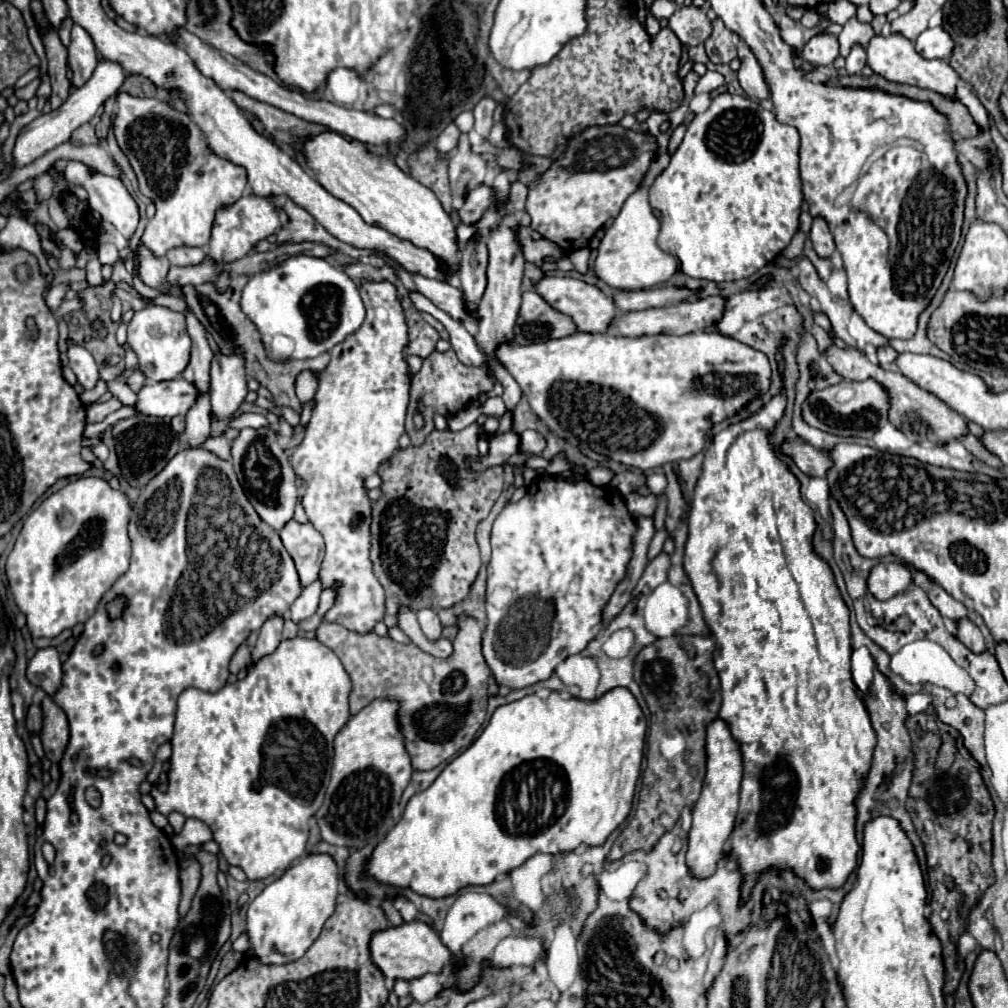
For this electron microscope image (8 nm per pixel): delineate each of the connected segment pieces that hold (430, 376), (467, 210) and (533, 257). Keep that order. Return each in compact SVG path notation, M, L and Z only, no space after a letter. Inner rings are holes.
M433 350L425 360L423 366L417 374L411 376L411 388L409 388L409 412L407 412L407 422L405 422L405 430L411 438L413 446L421 446L425 442L425 438L435 430L433 424L433 416L441 414L441 416L455 416L459 410L467 408L479 394L489 392L495 384L495 378L489 378L489 374L485 374L485 368L475 368L475 366L465 366L457 360L453 350L447 352L437 352ZM421 408L423 416L425 416L425 428L423 430L415 430L413 428L413 410Z
M485 184L473 188L465 196L465 204L461 210L457 210L457 216L463 224L475 224L481 220L483 212L491 206L493 202L493 190Z
M519 226L517 238L519 238L521 246L523 246L525 260L529 260L529 262L535 264L535 266L541 266L545 258L555 258L555 260L559 260L559 258L565 256L565 252L559 250L559 246L557 246L555 242L549 242L547 238L533 240L529 228L525 228L525 226Z

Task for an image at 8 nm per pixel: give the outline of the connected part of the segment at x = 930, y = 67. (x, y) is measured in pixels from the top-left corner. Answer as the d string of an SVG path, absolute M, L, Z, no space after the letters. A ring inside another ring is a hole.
M889 34L889 36L873 36L867 44L867 66L875 72L875 74L881 74L885 76L887 80L893 80L893 82L901 82L901 84L911 84L911 86L919 86L919 88L929 88L933 92L939 92L943 96L949 96L953 98L955 94L955 86L957 82L961 80L957 76L957 72L949 66L949 62L943 62L943 60L927 60L927 58L921 58L921 54L915 52L913 48L913 42L907 40L905 36L901 34Z

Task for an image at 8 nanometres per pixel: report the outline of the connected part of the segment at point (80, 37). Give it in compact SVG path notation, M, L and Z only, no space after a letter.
M73 24L71 44L69 44L69 64L73 70L73 82L77 88L81 88L91 78L97 62L99 62L97 50L91 36L79 24Z

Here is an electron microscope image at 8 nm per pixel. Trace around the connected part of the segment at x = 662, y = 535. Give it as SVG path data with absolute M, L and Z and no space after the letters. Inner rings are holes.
M659 530L659 532L653 536L653 540L651 540L651 544L649 544L649 554L647 554L649 560L653 560L653 558L661 552L665 538L667 538L667 530Z

